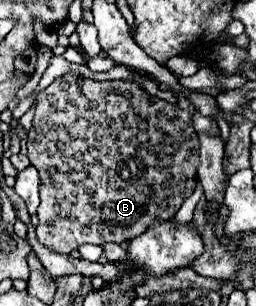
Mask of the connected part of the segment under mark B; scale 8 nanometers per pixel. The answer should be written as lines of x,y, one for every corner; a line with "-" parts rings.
64,75
62,79
56,79
52,85
48,85
36,103
36,115
32,121
32,129
28,133
28,159
40,173
40,205
38,205
38,225
36,225
36,237
46,249
56,249
58,253
70,255
84,243
124,243
132,237
138,237
148,229
148,225
154,221
154,217
170,219
180,209
182,201
192,195
196,187
196,169
198,169
198,149
200,141
196,141
196,131
192,127
192,115
188,111
182,111
178,105
166,103
158,97
148,95
138,83
132,81
94,81
84,79
80,75

